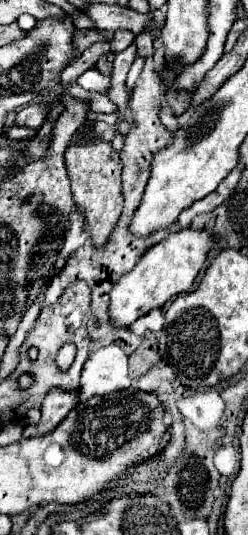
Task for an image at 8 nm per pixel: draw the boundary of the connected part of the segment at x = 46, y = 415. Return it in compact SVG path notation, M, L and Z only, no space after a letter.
M53 388L41 406L41 422L39 424L31 424L25 428L23 436L37 436L37 434L45 434L51 432L65 416L69 410L73 410L79 402L79 390L57 390Z

